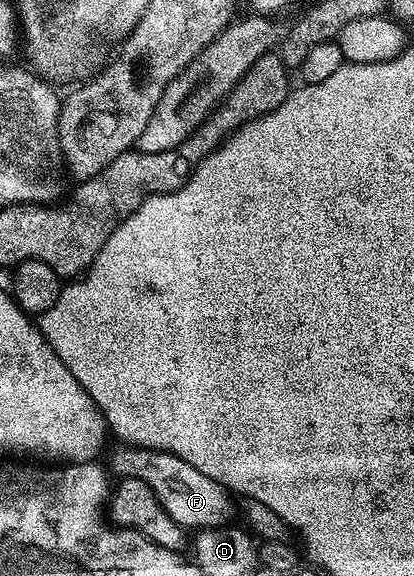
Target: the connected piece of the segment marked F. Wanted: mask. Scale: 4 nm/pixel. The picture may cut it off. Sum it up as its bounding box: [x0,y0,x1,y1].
[111,445,228,529]

